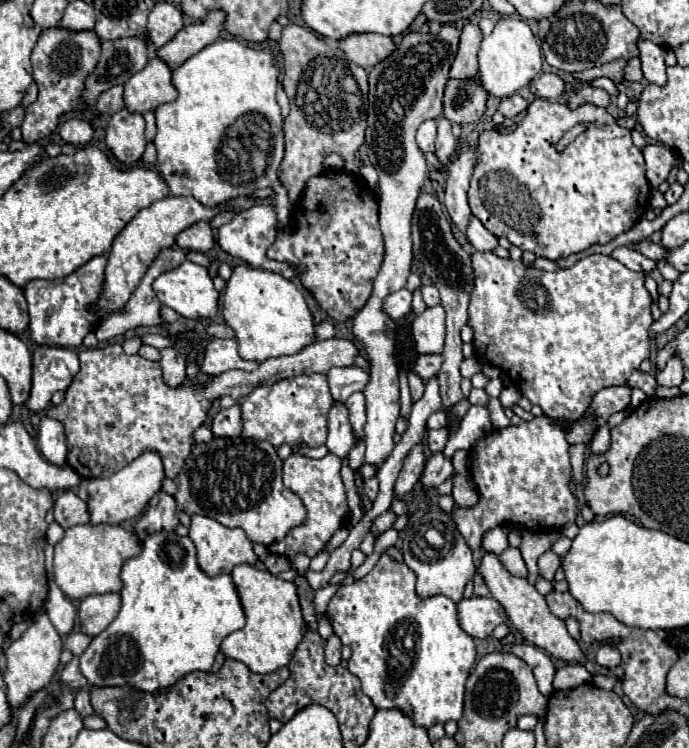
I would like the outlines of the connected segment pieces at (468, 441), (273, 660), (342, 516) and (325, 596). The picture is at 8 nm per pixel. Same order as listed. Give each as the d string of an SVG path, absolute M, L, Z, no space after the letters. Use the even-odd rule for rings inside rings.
M472 405L462 419L458 431L448 439L448 445L444 447L444 457L450 459L458 449L472 449L472 445L486 433L492 431L490 413L484 407Z
M248 563L234 567L232 579L246 613L246 625L230 633L220 651L234 661L244 663L254 673L272 673L288 665L298 643L302 641L302 611L292 581L282 581L268 571L254 569Z
M292 453L288 459L284 459L284 485L302 499L308 515L306 515L304 523L292 527L290 533L282 541L268 545L270 553L284 555L290 561L298 553L304 553L306 557L312 559L326 547L326 543L332 539L332 535L348 523L350 507L346 505L346 487L342 483L340 474L341 463L342 460L331 453L322 459L310 459L306 455Z
M339 584L328 585L328 587L320 589L320 591L316 591L316 597L314 597L314 611L316 611L316 617L324 615L324 611L326 611L326 605L328 605L330 597L336 593L339 586Z

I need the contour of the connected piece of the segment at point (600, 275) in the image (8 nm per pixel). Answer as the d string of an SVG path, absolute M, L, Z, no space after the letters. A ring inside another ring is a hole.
M472 253L472 269L474 269L474 287L470 293L470 307L468 307L468 327L472 327L474 331L474 347L476 351L484 353L486 361L498 369L502 369L504 373L508 373L508 377L512 379L512 383L520 389L520 393L524 397L530 399L532 405L540 405L544 415L552 417L552 419L580 419L582 413L588 409L590 405L590 397L600 391L602 387L610 387L610 385L622 385L628 381L628 377L632 375L634 369L640 367L640 363L650 355L650 337L648 337L648 327L652 323L652 313L650 313L650 293L644 287L644 275L630 271L626 265L622 265L620 261L616 261L614 257L608 255L590 255L580 259L574 267L570 269L560 269L554 273L536 273L532 267L526 267L520 261L512 261L512 259L500 259L494 253ZM536 287L542 287L546 291L546 303L544 307L536 305L536 307L528 307L528 297L532 297L532 291Z

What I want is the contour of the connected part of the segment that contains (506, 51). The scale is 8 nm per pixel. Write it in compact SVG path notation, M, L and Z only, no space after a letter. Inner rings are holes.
M502 17L494 31L482 39L482 47L478 51L478 77L482 87L492 97L510 97L522 87L526 87L536 75L542 71L542 51L538 41L534 39L530 27L522 19Z

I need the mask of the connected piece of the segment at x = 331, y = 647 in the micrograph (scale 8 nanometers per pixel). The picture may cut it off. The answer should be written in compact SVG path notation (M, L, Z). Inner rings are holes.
M330 635L328 641L326 641L326 663L328 665L340 665L342 657L340 657L340 639L336 635Z

